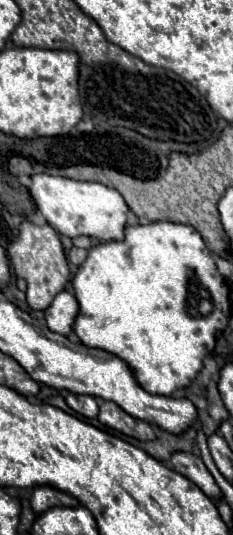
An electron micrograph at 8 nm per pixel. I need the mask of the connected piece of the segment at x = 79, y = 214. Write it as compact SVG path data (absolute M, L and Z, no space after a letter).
M36 174L32 176L30 194L42 216L48 220L48 224L62 236L88 236L98 238L102 242L124 240L124 228L130 208L114 188L108 188L98 182L78 182L70 178Z

